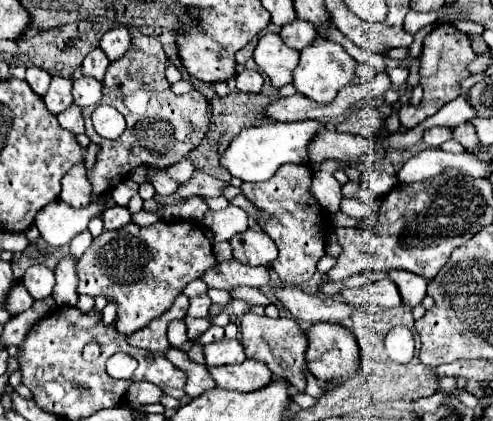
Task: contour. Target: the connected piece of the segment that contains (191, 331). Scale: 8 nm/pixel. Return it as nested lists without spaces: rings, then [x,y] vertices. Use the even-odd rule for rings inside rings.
[[[186,317],[184,323],[188,327],[188,337],[200,337],[210,327],[210,321],[208,319],[192,319],[192,317]]]

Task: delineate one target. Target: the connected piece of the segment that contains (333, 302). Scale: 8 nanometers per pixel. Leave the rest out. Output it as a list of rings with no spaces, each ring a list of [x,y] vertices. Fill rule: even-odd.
[[[278,287],[276,295],[296,319],[306,321],[310,325],[316,325],[316,323],[342,325],[344,319],[350,319],[354,313],[354,307],[348,303],[342,303],[334,297],[308,295],[298,287]]]

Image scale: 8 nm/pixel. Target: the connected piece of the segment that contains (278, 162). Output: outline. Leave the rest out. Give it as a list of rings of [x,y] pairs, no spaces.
[[[312,119],[292,121],[292,123],[270,121],[270,123],[242,129],[240,135],[230,143],[226,153],[222,155],[222,165],[234,177],[238,177],[242,181],[268,181],[278,171],[278,167],[282,167],[286,163],[306,163],[310,143],[322,131],[326,131],[326,123],[312,121]]]

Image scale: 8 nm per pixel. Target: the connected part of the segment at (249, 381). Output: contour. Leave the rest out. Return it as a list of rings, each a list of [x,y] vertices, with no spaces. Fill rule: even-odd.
[[[246,359],[238,365],[220,365],[220,367],[208,367],[208,373],[216,381],[218,387],[224,389],[236,389],[236,391],[256,391],[268,385],[272,379],[270,369],[266,369],[260,361]]]

